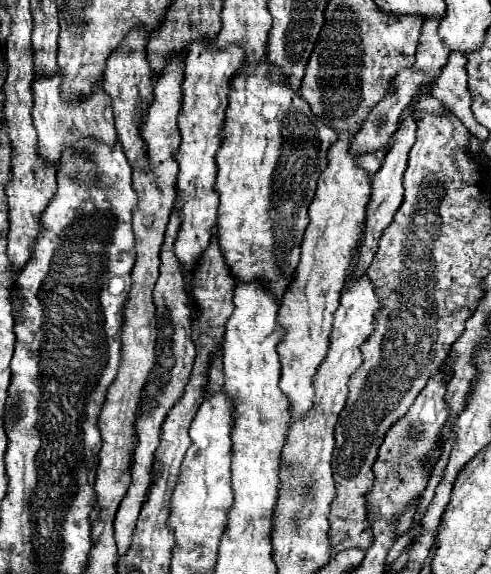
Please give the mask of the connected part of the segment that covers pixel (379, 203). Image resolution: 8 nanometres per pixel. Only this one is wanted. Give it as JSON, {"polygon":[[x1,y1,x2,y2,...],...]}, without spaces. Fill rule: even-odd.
{"polygon":[[405,118,399,122,399,128,397,132,393,134,393,142,391,142,391,148,383,160,383,166,381,170,371,178,371,186,373,186,373,194,371,194,371,202,367,206,367,224,365,224,365,240,363,240,363,246,361,246,361,260,359,260,359,266,355,270,357,276,361,276,363,272,367,272,375,252,377,252,377,242,379,242,379,236,381,232,385,230,387,224,391,224,393,220,393,214,397,212,397,208,401,206,403,202,403,186,401,186,401,178,403,178,403,172,407,168,407,156,409,156,409,150,411,146,415,144,415,132,417,132,417,124,415,124,415,118]]}

